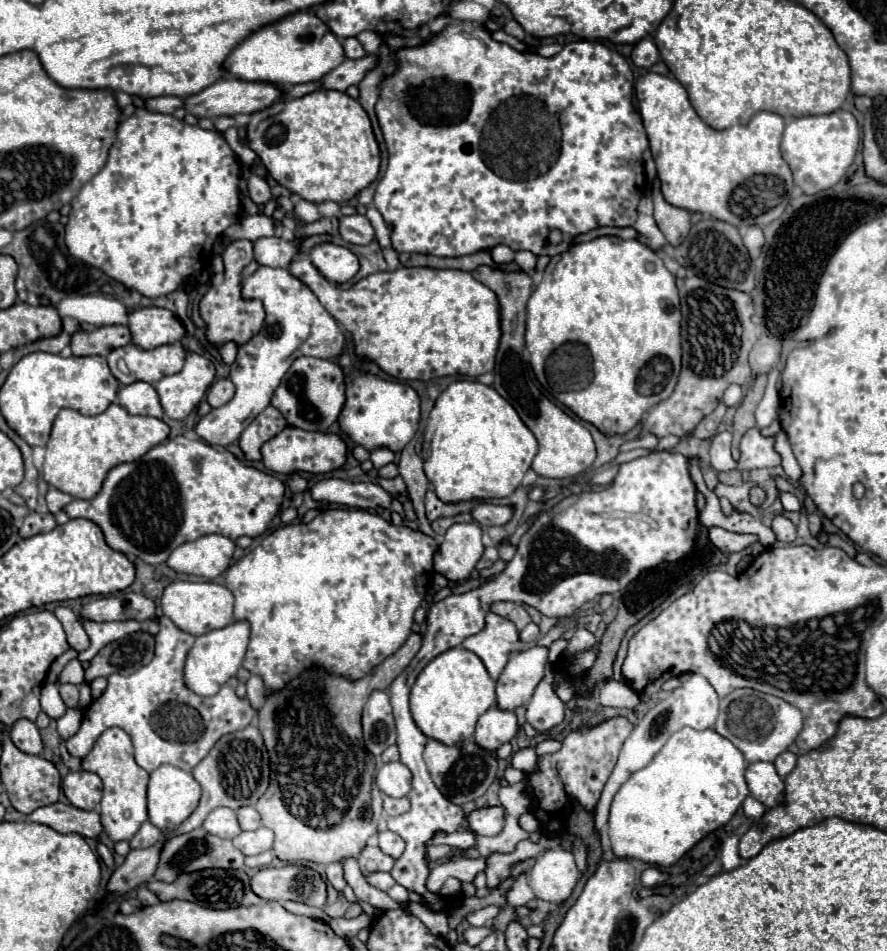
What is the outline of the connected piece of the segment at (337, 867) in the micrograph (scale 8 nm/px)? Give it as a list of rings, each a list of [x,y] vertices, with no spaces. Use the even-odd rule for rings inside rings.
[[[328,864],[326,866],[326,876],[328,876],[328,880],[330,880],[330,884],[334,886],[334,890],[338,890],[338,892],[342,892],[344,890],[344,886],[346,886],[346,882],[344,882],[344,878],[342,878],[342,864]]]

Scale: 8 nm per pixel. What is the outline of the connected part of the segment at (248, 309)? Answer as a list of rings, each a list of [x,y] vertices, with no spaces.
[[[236,240],[228,244],[222,254],[224,258],[224,282],[220,286],[212,286],[204,298],[200,300],[200,316],[206,322],[206,338],[216,348],[224,346],[226,342],[236,342],[238,346],[252,340],[262,330],[266,312],[260,300],[248,300],[242,296],[242,268],[248,266],[254,258],[254,246],[250,240]]]

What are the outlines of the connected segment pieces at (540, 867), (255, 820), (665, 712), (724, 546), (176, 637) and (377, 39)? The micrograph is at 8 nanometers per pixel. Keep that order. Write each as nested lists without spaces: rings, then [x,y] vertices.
[[[556,848],[538,856],[528,874],[528,884],[536,898],[546,902],[564,902],[572,894],[580,876],[572,852]]]
[[[244,806],[238,810],[238,822],[242,830],[258,830],[262,826],[260,814],[252,806]]]
[[[690,674],[688,680],[684,680],[666,700],[658,702],[654,708],[650,708],[646,712],[646,716],[636,724],[636,728],[632,730],[632,734],[626,738],[622,750],[620,750],[620,756],[618,756],[618,764],[616,768],[612,770],[604,790],[602,790],[602,796],[596,804],[596,812],[594,812],[594,826],[596,826],[596,832],[600,834],[602,828],[606,826],[608,822],[608,810],[610,810],[610,802],[616,794],[616,790],[640,768],[644,768],[648,762],[652,762],[652,758],[662,750],[662,746],[668,742],[668,738],[690,726],[694,730],[708,730],[714,726],[718,718],[718,694],[714,692],[714,688],[708,684],[708,680],[700,674]]]
[[[708,528],[708,538],[710,542],[724,554],[732,554],[738,550],[744,550],[746,546],[754,546],[756,552],[760,552],[760,542],[752,534],[734,534],[724,528]]]
[[[162,616],[152,662],[130,676],[108,676],[106,692],[84,712],[78,734],[66,740],[68,752],[76,758],[84,758],[106,728],[118,726],[132,738],[136,764],[146,772],[152,772],[162,764],[190,772],[210,752],[222,734],[244,730],[256,712],[246,698],[242,700],[236,696],[236,678],[230,678],[222,690],[210,698],[202,698],[184,686],[182,670],[192,644],[192,634],[178,630],[170,618]]]
[[[364,31],[357,36],[366,54],[376,53],[381,45],[381,37],[375,32]]]

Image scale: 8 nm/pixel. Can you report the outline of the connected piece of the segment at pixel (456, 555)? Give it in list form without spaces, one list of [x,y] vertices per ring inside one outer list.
[[[454,524],[434,554],[434,570],[450,582],[464,582],[470,578],[482,552],[484,546],[478,524]]]

